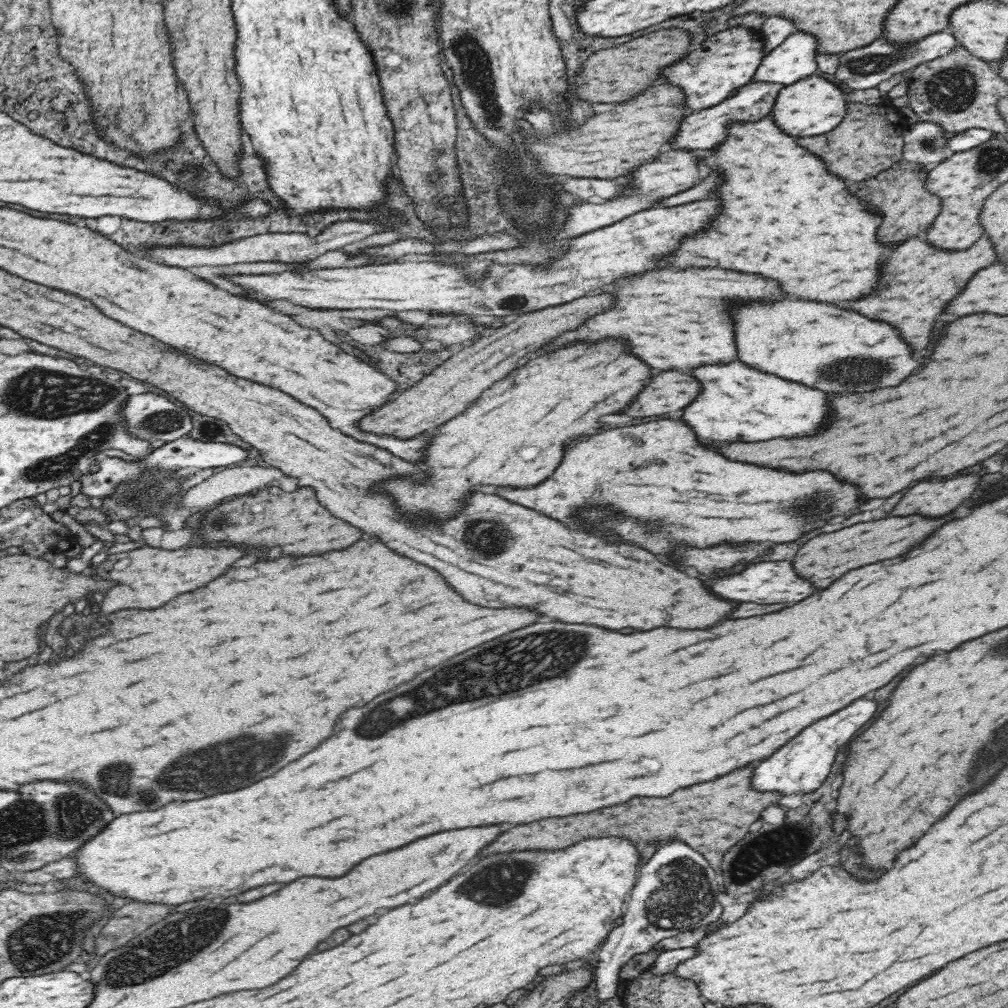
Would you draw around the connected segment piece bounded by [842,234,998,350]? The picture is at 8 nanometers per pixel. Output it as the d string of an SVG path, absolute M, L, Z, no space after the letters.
M986 234L968 250L952 251L950 254L948 252L941 248L934 248L932 244L918 238L904 242L884 262L884 276L882 276L880 290L842 308L852 308L872 320L884 320L892 324L894 328L900 330L904 340L908 340L912 350L924 350L924 346L928 346L936 336L934 328L938 316L944 314L948 302L960 296L960 292L966 288L966 284L976 274L976 270L982 270L998 262L994 244Z

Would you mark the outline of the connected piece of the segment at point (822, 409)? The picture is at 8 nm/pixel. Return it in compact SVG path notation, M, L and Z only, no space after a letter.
M732 362L726 366L714 364L714 366L704 366L692 370L692 376L696 376L704 392L694 400L692 406L684 410L684 422L692 426L692 430L700 438L710 438L718 442L762 442L762 440L772 440L772 438L802 438L802 436L812 436L816 434L826 416L828 416L828 398L820 390L806 388L802 384L794 384L788 380L780 380L778 376L766 374L766 372L756 372L754 368L744 366L742 362Z

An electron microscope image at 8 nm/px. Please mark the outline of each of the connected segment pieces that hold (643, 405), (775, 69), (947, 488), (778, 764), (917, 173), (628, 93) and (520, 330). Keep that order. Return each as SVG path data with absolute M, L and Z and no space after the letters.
M662 372L652 378L642 396L638 396L624 414L632 418L646 418L682 410L692 404L698 392L700 384L692 380L692 376L682 372Z
M806 32L792 34L780 46L768 52L752 80L788 86L812 76L814 72L818 72L816 60L820 53L816 46L818 42L812 34Z
M968 474L944 482L920 482L912 486L892 514L906 516L906 514L924 514L924 516L946 516L948 512L956 510L962 502L970 498L976 490L980 476Z
M860 698L860 700L852 702L848 708L840 710L832 716L826 716L824 720L818 720L816 724L804 728L804 732L800 732L800 736L792 738L774 756L770 756L762 764L758 764L758 768L754 770L754 776L752 776L751 787L756 792L781 792L783 796L796 794L796 792L808 794L808 792L818 790L824 784L826 776L830 774L830 768L834 764L838 750L844 744L848 744L854 738L854 734L862 728L862 724L866 724L868 720L874 718L874 714L876 714L876 702Z
M904 158L894 162L890 168L878 173L878 176L872 176L864 182L854 182L850 186L850 192L854 196L860 196L864 202L870 202L874 208L884 212L884 222L878 230L878 240L880 242L900 242L908 240L924 230L930 228L930 224L939 216L942 208L942 199L930 192L924 187L929 166L918 162L910 162Z
M670 28L670 30L660 30L642 38L628 40L612 49L593 53L582 62L579 75L575 80L576 94L578 98L589 103L628 102L656 82L660 83L660 70L674 62L680 62L684 56L687 56L694 48L690 44L692 44L692 38L686 30Z
M598 294L598 296L584 296L570 304L526 314L516 322L498 328L492 336L480 338L472 346L462 348L458 354L454 353L413 387L398 395L394 401L361 418L358 429L362 433L374 433L378 436L391 436L404 440L444 425L447 420L471 408L480 396L483 396L482 392L486 392L492 384L506 378L516 368L520 368L522 358L528 358L532 352L550 344L552 340L562 336L562 332L572 332L578 326L582 326L588 318L604 310L610 310L612 304L614 304L612 294Z

